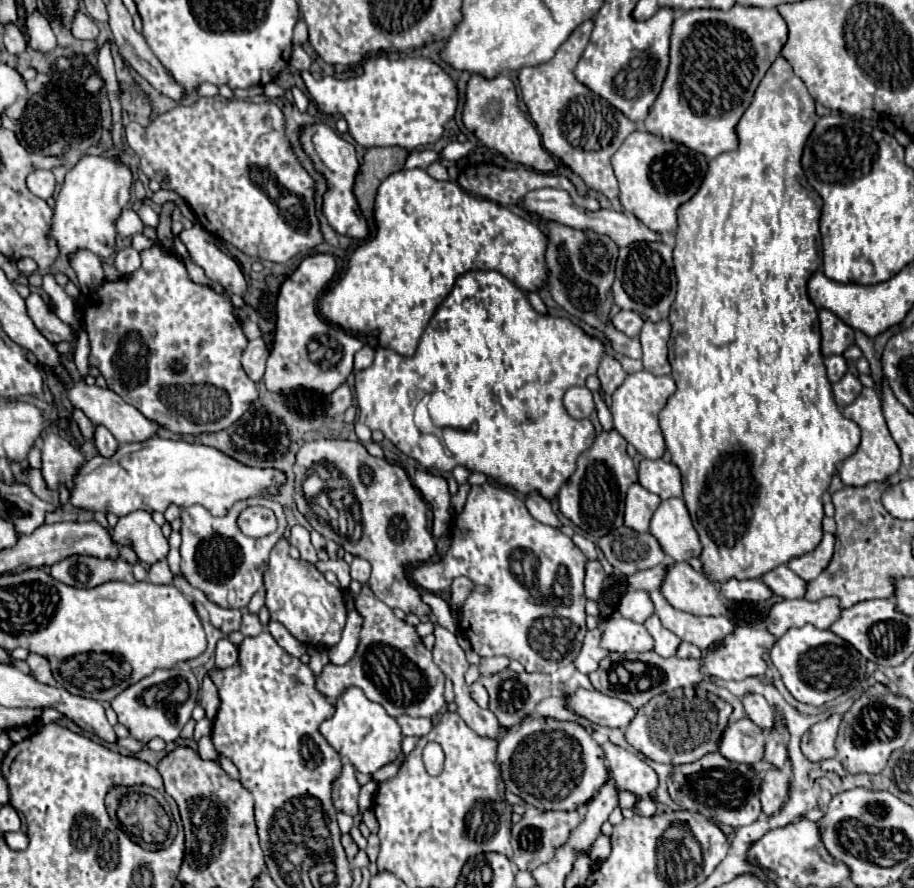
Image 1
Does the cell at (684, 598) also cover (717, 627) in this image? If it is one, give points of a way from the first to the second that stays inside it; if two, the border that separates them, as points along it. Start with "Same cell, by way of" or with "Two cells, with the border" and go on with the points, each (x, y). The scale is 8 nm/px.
Two cells, with the border (661, 590), (664, 598), (678, 610), (698, 616), (718, 617), (728, 615)

